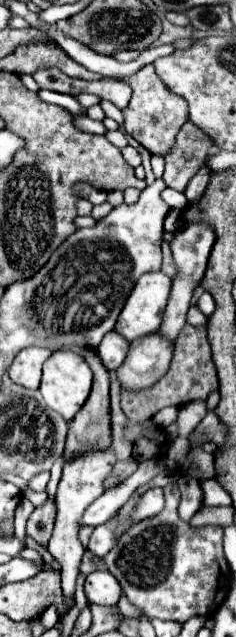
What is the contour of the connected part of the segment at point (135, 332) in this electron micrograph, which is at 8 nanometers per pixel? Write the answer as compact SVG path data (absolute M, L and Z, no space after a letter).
M144 273L126 299L126 305L116 321L116 331L128 341L156 333L162 323L170 287L172 279L164 273Z

